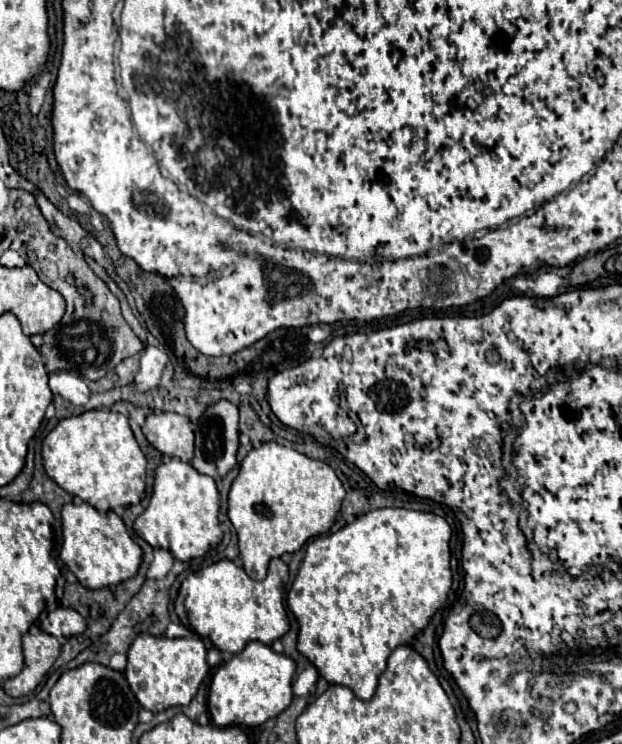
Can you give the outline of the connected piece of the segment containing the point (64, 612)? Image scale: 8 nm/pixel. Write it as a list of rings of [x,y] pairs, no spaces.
[[[62,607],[55,609],[43,615],[39,619],[39,627],[55,637],[73,637],[73,635],[79,635],[87,629],[87,623],[85,619],[71,607]]]

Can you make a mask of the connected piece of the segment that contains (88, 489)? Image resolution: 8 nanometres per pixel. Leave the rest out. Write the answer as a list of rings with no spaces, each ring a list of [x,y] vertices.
[[[85,411],[75,417],[65,417],[57,423],[57,427],[43,441],[43,465],[45,473],[67,493],[81,497],[97,511],[111,511],[115,507],[139,505],[145,493],[145,455],[137,445],[129,421],[125,415],[115,411]]]

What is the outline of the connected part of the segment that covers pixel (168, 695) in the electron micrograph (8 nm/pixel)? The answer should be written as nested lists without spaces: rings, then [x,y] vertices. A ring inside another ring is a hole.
[[[139,635],[127,651],[125,677],[137,701],[151,713],[159,713],[171,707],[183,707],[191,703],[201,681],[209,673],[205,655],[207,649],[199,637],[167,639],[167,637]]]

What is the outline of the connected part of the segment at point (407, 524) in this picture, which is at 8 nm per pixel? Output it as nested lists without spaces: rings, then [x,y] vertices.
[[[375,509],[341,527],[337,533],[321,535],[309,543],[299,573],[287,593],[287,607],[299,621],[299,653],[317,667],[327,683],[349,687],[361,701],[373,697],[391,651],[407,645],[417,631],[427,627],[433,613],[447,599],[451,587],[449,539],[449,523],[435,513]]]

